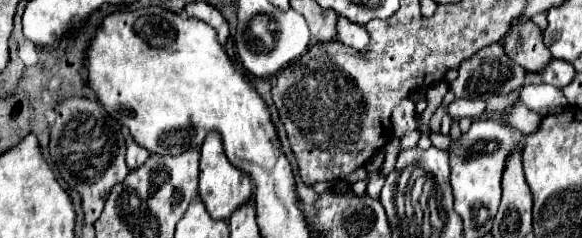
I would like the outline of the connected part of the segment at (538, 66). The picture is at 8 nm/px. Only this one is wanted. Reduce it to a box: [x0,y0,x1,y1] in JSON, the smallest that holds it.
[503,18,551,72]

